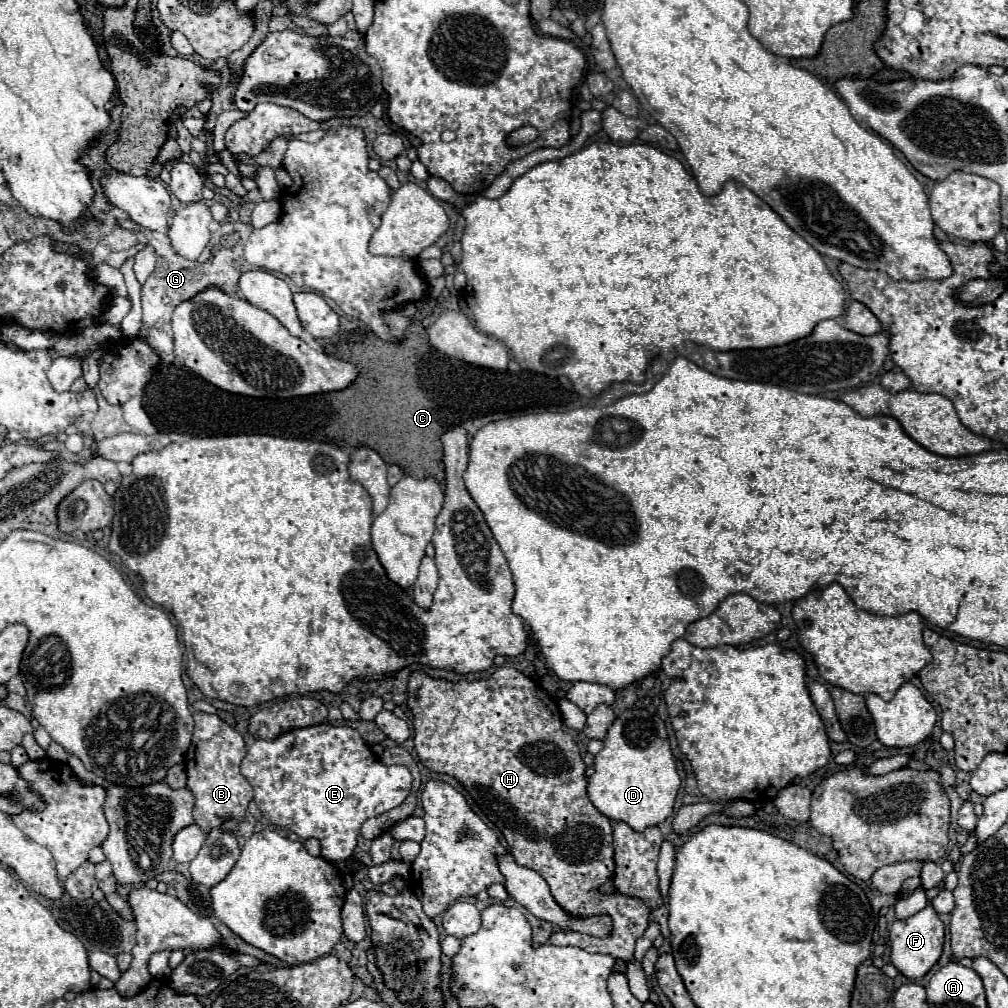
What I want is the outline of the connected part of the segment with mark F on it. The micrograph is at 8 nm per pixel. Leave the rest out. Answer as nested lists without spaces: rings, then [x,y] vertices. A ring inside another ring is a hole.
[[[929,904],[925,910],[905,920],[895,920],[891,926],[889,938],[891,938],[891,962],[909,980],[917,980],[917,978],[923,978],[931,970],[931,966],[939,960],[943,952],[943,942],[945,942],[945,926],[939,920],[937,912],[931,910],[931,904]]]

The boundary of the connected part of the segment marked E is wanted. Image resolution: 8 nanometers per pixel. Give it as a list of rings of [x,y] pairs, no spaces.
[[[333,724],[295,728],[275,740],[255,740],[241,762],[241,772],[253,786],[257,808],[299,838],[317,838],[329,862],[351,858],[361,824],[399,806],[411,790],[405,766],[385,766],[357,730]]]

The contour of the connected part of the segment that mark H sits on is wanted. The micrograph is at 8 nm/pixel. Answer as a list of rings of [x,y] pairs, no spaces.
[[[507,666],[497,668],[489,678],[471,682],[449,682],[443,678],[431,678],[425,672],[413,672],[407,682],[407,692],[407,704],[415,726],[415,750],[423,766],[433,772],[455,776],[469,790],[489,820],[503,832],[513,860],[519,866],[539,872],[551,886],[551,894],[559,906],[575,916],[609,914],[613,918],[613,932],[609,938],[561,930],[553,934],[549,942],[557,946],[579,946],[587,952],[611,954],[613,958],[631,962],[635,942],[647,930],[649,908],[639,898],[599,890],[599,886],[603,886],[615,872],[613,828],[609,818],[601,814],[587,796],[585,762],[581,760],[571,734],[561,730],[563,722],[557,702],[531,678]]]

